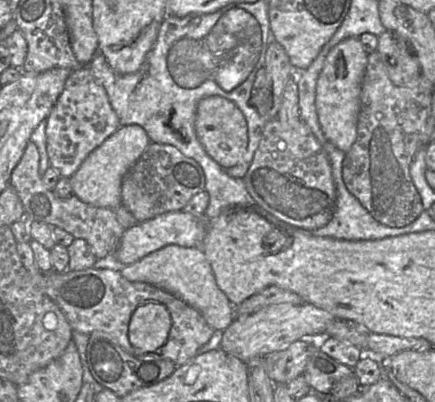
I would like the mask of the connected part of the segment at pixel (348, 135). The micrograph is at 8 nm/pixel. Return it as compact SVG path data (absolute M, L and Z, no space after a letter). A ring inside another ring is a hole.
M346 38L330 50L317 80L316 110L319 124L326 139L345 153L351 149L357 137L361 88L368 63L367 57L359 38Z

